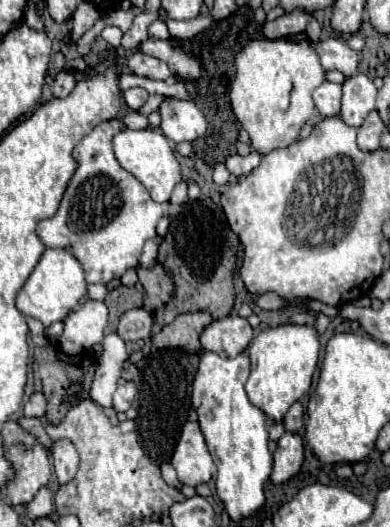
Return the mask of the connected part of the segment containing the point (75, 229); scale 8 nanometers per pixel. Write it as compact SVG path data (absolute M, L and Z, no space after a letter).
M119 118L107 120L97 124L73 150L73 158L77 162L77 170L73 172L67 190L63 194L63 200L59 204L59 210L55 216L41 220L37 224L37 236L47 248L65 248L69 250L81 264L85 272L87 284L107 284L113 278L121 278L125 270L137 268L141 250L145 240L155 236L155 226L161 216L169 214L169 204L157 204L151 200L147 188L137 182L127 170L123 170L113 154L113 136L117 132L125 130L125 124Z

